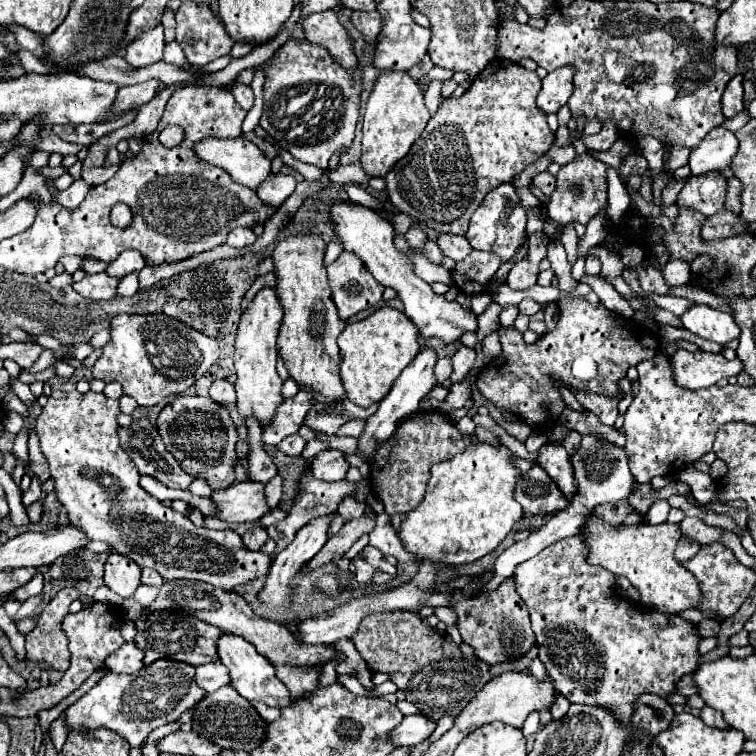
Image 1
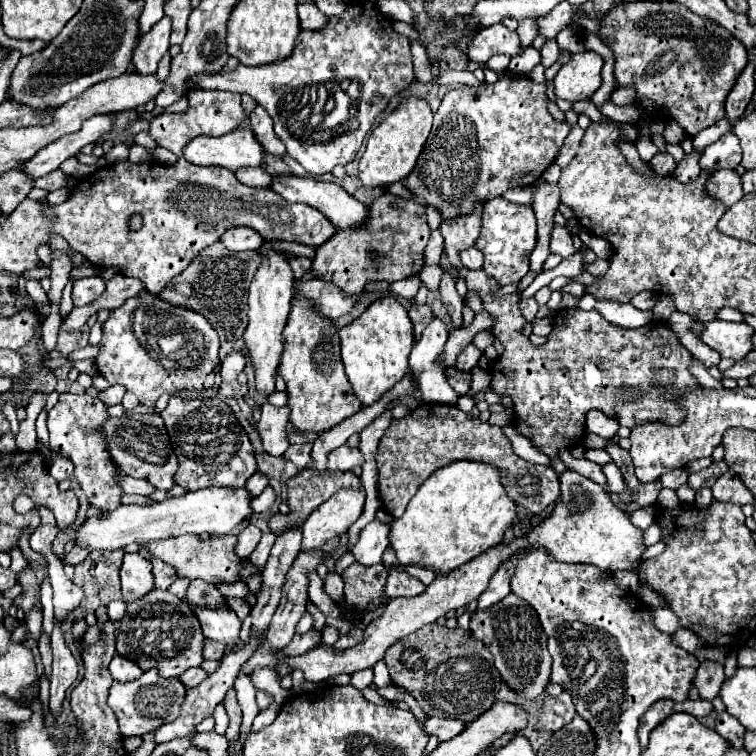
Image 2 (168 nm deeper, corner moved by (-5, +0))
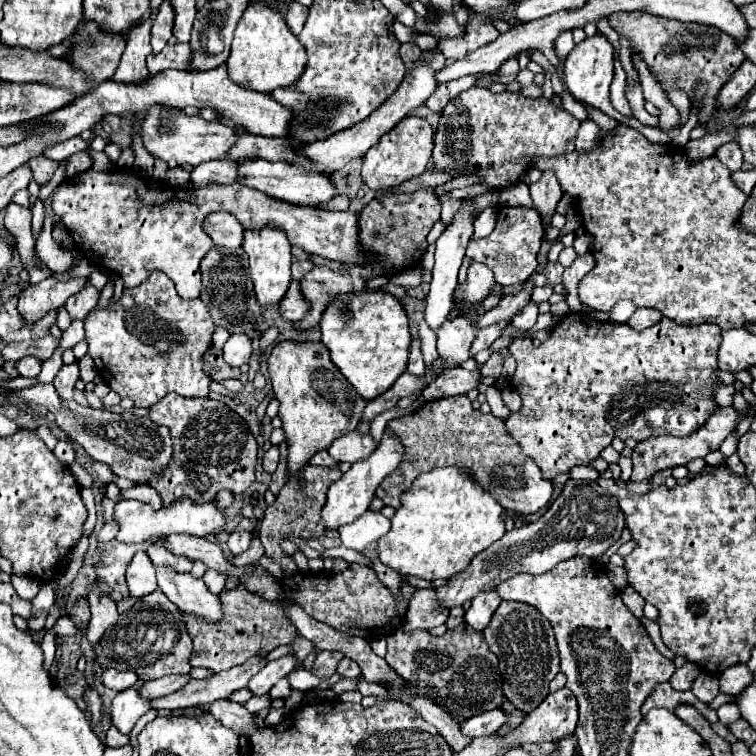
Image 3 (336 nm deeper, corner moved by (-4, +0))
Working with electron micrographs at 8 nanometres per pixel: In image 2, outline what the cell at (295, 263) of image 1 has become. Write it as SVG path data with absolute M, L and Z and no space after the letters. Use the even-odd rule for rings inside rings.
M306 298L292 300L292 312L284 328L284 350L278 364L278 374L286 382L290 422L302 434L326 432L362 410L362 402L358 402L354 396L342 366L336 328L332 320L320 316Z

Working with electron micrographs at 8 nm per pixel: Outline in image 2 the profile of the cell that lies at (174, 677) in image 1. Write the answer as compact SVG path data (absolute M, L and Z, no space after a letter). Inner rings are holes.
M156 670L144 672L134 682L114 682L108 696L108 706L114 710L122 736L144 736L158 726L172 722L180 714L182 698L186 696L186 688L178 678L160 678Z

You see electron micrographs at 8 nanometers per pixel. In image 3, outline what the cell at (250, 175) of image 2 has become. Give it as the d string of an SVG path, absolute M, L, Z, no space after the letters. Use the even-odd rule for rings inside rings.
M231 160L203 162L201 166L193 168L191 180L193 180L195 184L205 184L205 182L231 184L231 182L237 180L237 162L231 162Z

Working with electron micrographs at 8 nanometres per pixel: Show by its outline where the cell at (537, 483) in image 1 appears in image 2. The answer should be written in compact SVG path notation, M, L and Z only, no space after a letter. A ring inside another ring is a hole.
M420 404L408 416L400 420L394 418L384 438L380 440L376 462L382 508L394 518L400 518L418 486L438 468L458 460L476 460L496 466L500 470L500 482L506 488L506 494L532 514L540 514L560 496L558 474L548 466L530 466L520 456L516 456L510 450L510 440L504 436L502 428L480 422L470 412L462 412L458 406Z

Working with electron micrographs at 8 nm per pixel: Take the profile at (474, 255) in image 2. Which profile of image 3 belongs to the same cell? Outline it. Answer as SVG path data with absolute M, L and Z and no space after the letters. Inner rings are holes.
M471 260L469 270L467 270L465 286L455 290L455 302L463 300L467 308L473 308L473 304L477 300L483 300L485 296L489 296L493 284L495 284L495 280L493 280L491 268L487 264Z

